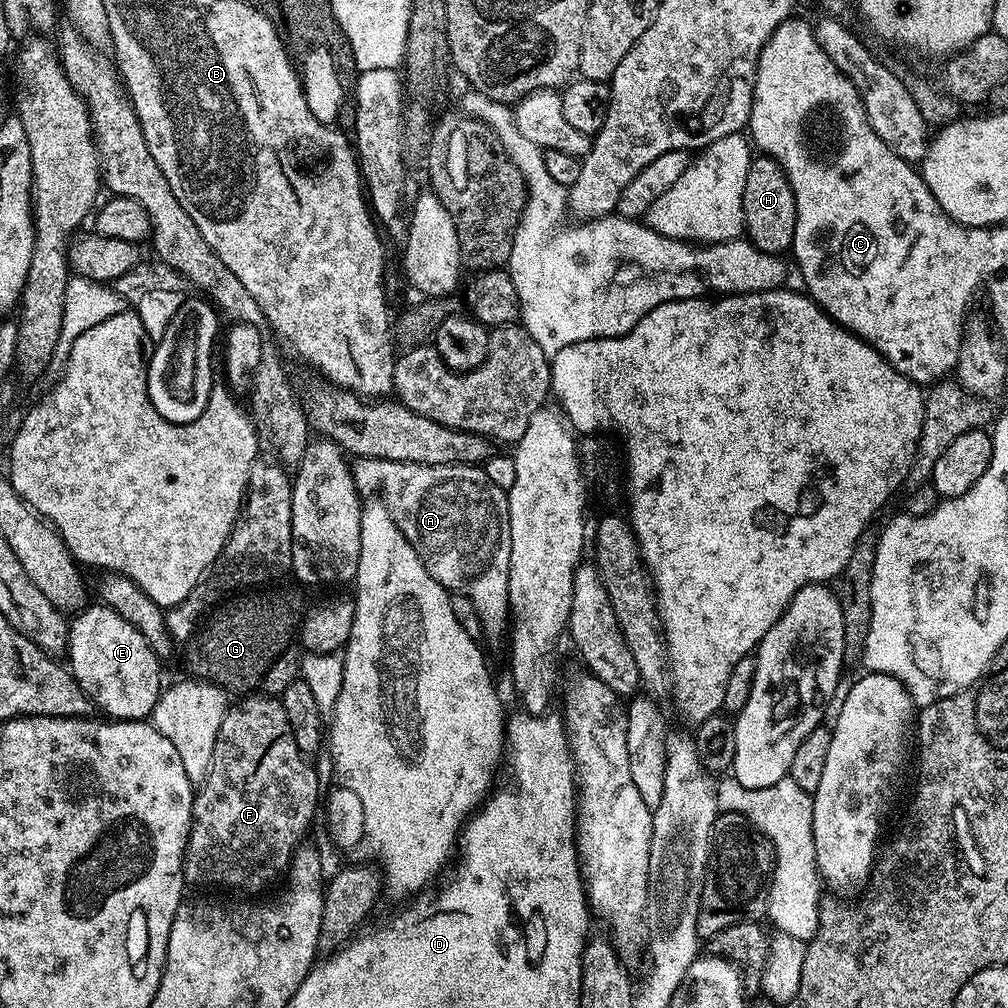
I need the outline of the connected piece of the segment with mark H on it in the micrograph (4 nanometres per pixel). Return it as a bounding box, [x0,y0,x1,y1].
[743,156,797,255]

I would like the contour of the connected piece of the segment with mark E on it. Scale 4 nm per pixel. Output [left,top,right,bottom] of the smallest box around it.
[66,602,162,721]

